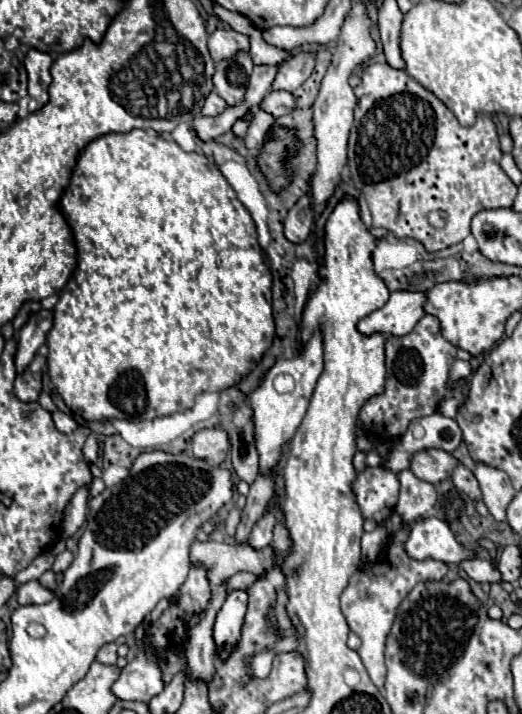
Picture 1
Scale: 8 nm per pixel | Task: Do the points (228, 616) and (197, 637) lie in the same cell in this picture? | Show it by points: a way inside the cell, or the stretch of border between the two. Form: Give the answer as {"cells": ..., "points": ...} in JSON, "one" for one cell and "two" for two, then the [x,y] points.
{"cells":"two","points":[[217,651],[216,643],[213,639],[213,627],[228,592]]}

